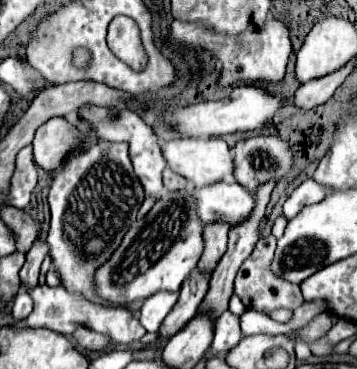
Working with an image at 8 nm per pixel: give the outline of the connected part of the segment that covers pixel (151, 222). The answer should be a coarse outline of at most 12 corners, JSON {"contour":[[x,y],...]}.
{"contour":[[186,190],[166,192],[94,274],[112,304],[180,290],[202,256]]}

